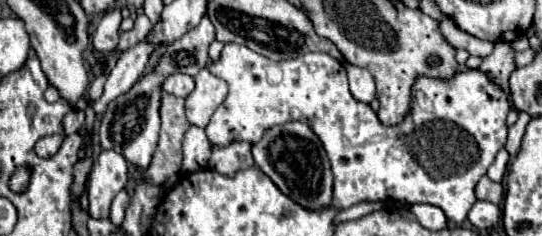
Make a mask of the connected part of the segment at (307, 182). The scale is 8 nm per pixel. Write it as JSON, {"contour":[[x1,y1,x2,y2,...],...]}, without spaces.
{"contour":[[289,121,285,125,277,125,265,133,265,137,253,145,253,155,257,167,283,191,289,199,299,203,301,207,309,211,319,211,325,207,331,207,333,197,333,173,327,159,327,153,311,133,307,125,301,121]]}

